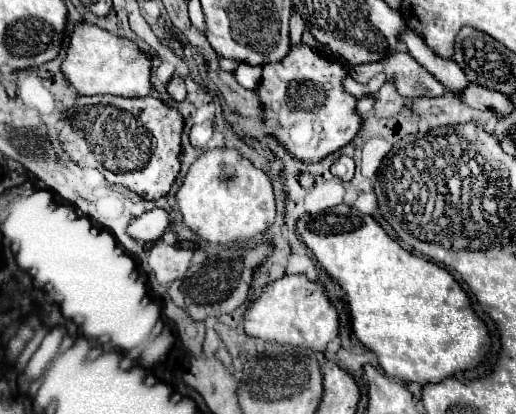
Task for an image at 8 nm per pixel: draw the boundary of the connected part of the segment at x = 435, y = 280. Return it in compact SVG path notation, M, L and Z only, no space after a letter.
M338 204L336 208L314 216L302 216L296 222L296 230L300 232L300 240L306 244L310 256L344 292L352 334L356 336L358 344L376 354L376 362L386 376L402 378L404 382L426 384L444 380L454 372L464 372L480 364L490 344L488 330L474 314L466 292L444 268L404 250L390 236L386 236L374 218L362 216L346 204Z

